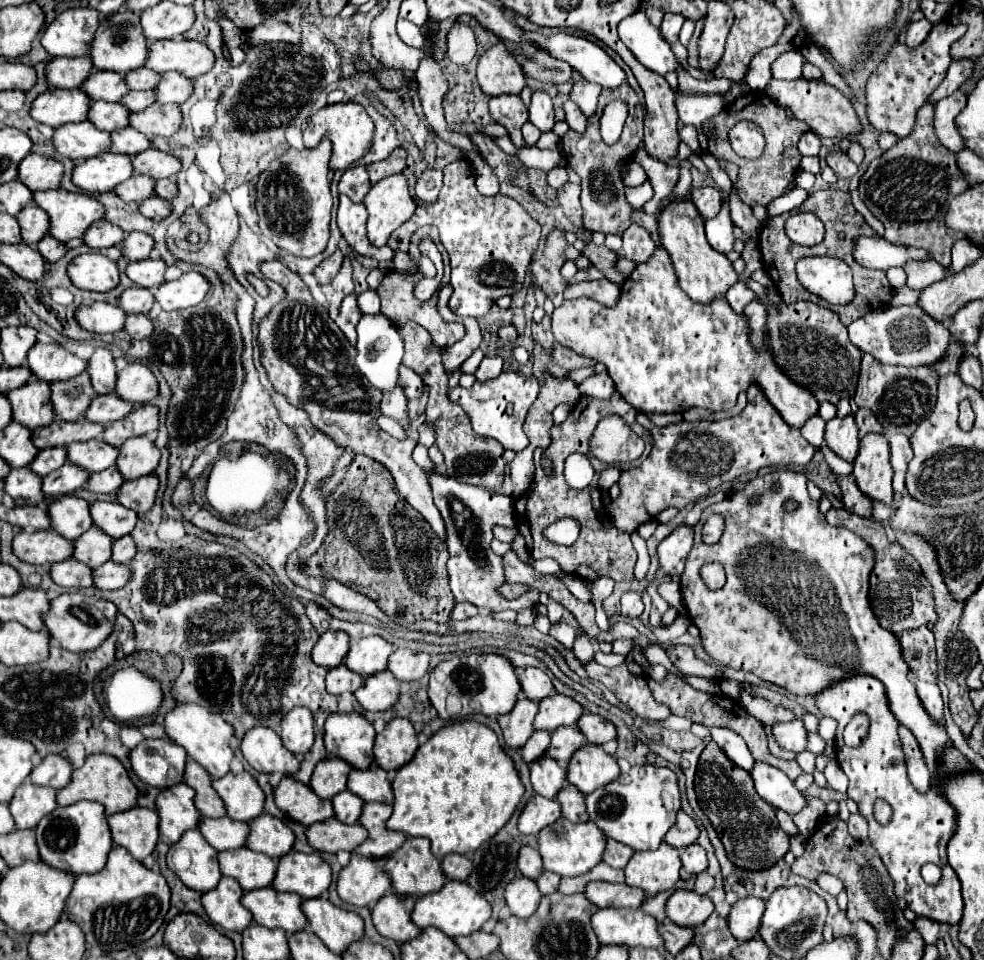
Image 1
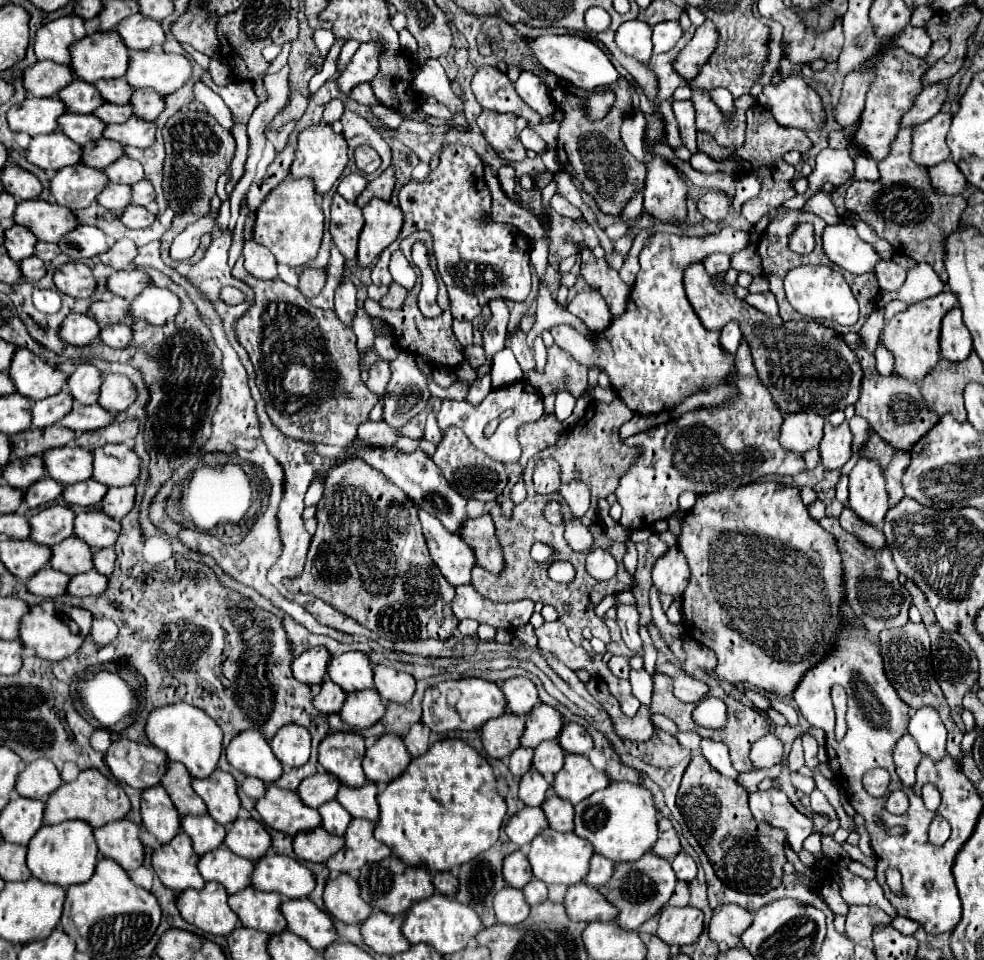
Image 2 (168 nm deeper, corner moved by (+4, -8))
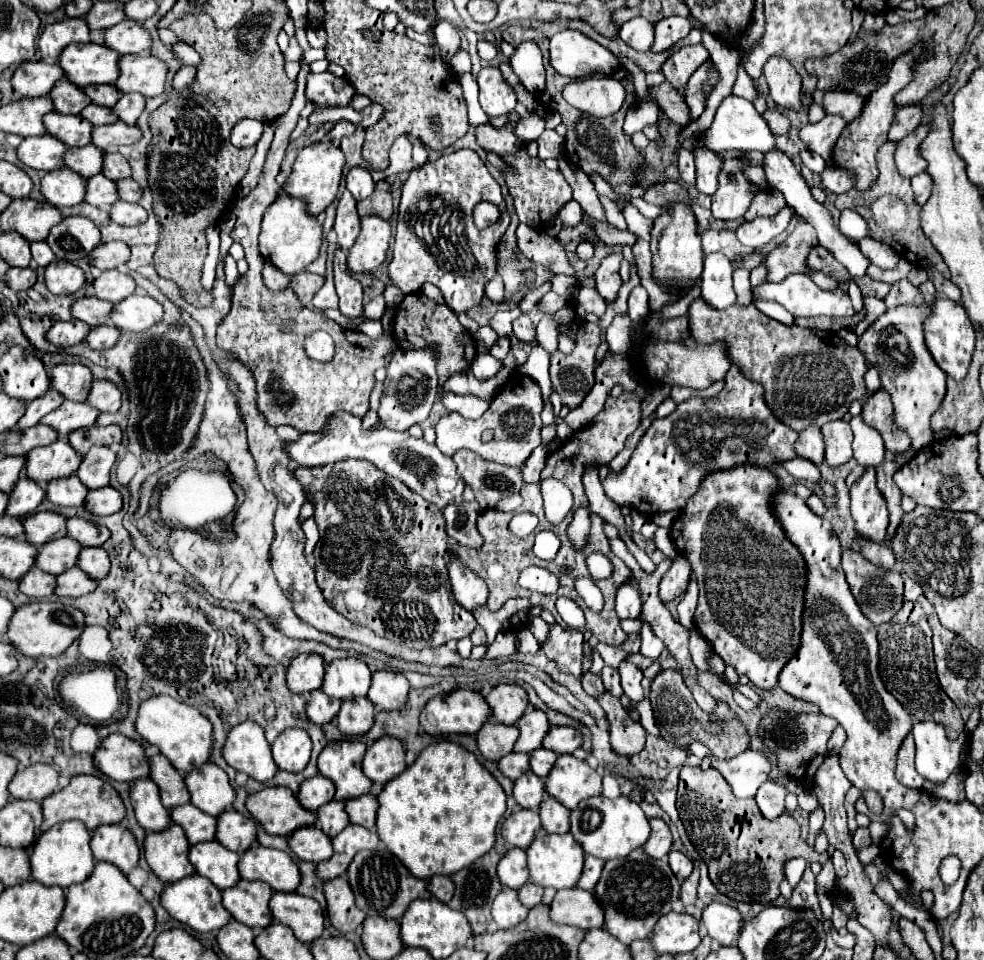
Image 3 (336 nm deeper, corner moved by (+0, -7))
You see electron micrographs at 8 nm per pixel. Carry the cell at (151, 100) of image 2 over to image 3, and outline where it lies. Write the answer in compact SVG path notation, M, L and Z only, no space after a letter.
M120 94L118 102L112 106L112 112L126 124L136 124L138 116L144 110L144 96L136 96L136 94Z

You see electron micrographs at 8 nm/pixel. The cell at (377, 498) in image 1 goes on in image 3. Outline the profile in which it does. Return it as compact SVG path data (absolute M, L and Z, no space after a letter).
M348 458L328 466L294 468L292 474L302 484L306 500L314 504L314 520L320 530L320 542L314 550L316 582L334 610L374 630L378 636L408 648L440 646L472 634L476 628L474 616L452 600L446 568L448 534L444 516L434 504L428 504L428 500L368 460Z

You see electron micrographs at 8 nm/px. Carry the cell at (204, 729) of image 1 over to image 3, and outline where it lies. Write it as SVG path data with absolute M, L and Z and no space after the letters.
M152 696L140 704L138 718L136 718L136 732L152 746L158 746L158 750L172 762L176 770L182 774L190 772L198 764L204 764L210 760L210 748L212 748L212 724L200 714L198 708L192 708L184 702L178 702L170 696Z

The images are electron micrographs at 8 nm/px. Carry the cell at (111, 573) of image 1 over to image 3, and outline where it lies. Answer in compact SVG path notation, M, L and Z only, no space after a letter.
M72 566L56 576L54 594L56 596L84 596L92 592L92 588L96 588L96 582L90 576L84 576L80 568Z

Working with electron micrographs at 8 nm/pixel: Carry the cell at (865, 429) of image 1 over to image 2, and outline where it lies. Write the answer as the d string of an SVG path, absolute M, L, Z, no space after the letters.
M872 429L868 431L868 441L866 445L862 447L860 455L862 457L868 457L868 459L876 459L882 467L886 467L890 463L890 457L894 453L894 447L888 445L884 439L880 439Z

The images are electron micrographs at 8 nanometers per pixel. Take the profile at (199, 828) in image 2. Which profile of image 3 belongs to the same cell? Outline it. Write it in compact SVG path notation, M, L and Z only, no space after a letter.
M192 804L176 806L176 808L170 810L170 816L172 816L172 822L176 822L176 824L180 824L184 828L186 838L188 838L190 844L214 840L216 818L204 814L196 806L192 806Z

